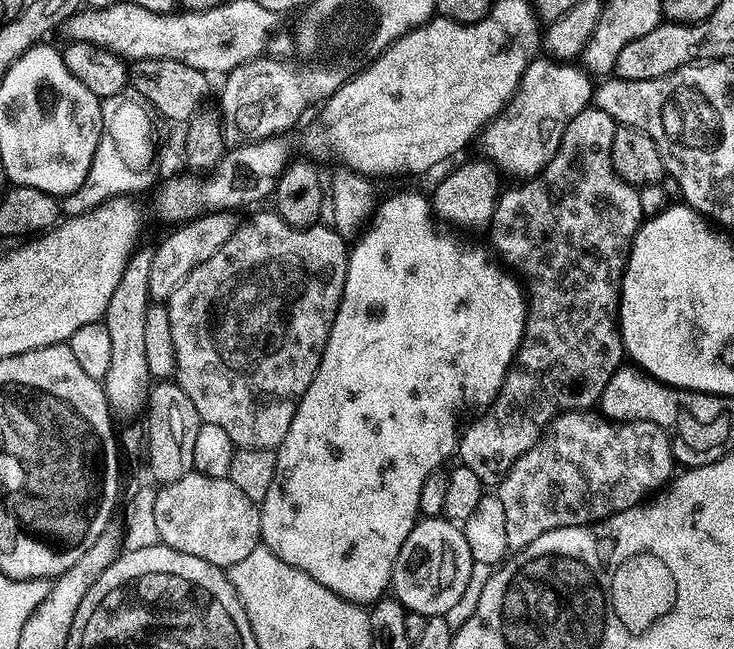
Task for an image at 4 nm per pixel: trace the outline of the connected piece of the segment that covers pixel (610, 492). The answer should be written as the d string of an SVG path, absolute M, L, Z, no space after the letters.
M581 410L557 416L539 442L514 464L498 485L502 510L506 510L506 542L509 549L519 550L530 546L534 538L542 538L542 534L550 530L598 524L609 516L635 508L673 479L674 444L661 425L652 420L605 422L599 415L592 414L591 411Z

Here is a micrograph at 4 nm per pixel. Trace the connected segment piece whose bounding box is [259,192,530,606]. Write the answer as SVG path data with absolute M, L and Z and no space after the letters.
M396 192L375 205L374 219L351 245L344 293L332 323L326 350L322 354L322 362L318 366L318 374L314 374L314 382L310 382L306 394L298 402L298 410L294 414L294 422L290 422L290 430L286 430L286 438L282 438L279 448L275 449L274 482L270 485L263 504L259 505L260 539L263 547L269 548L291 568L302 570L305 576L314 578L314 582L322 582L326 590L338 594L343 600L349 600L351 604L371 605L389 591L395 560L421 515L419 494L422 493L422 486L443 465L440 464L443 460L448 460L451 456L453 459L457 455L458 441L462 435L460 411L464 407L484 410L495 402L504 379L508 377L508 371L512 369L520 344L524 341L524 327L528 321L530 303L525 285L520 285L507 272L509 269L487 247L484 249L480 244L455 240L454 237L440 232L436 223L438 220L434 215L431 199L425 193L423 196L420 192Z

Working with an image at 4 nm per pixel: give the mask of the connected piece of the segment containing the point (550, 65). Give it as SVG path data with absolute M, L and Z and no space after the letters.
M537 58L529 63L512 101L482 133L484 148L488 151L485 152L487 159L499 165L505 173L508 171L520 176L516 178L531 178L552 161L554 154L560 149L562 134L566 130L566 126L570 126L572 119L582 109L589 107L594 100L593 77L583 67L575 68L576 66L575 63L561 62L555 58Z

